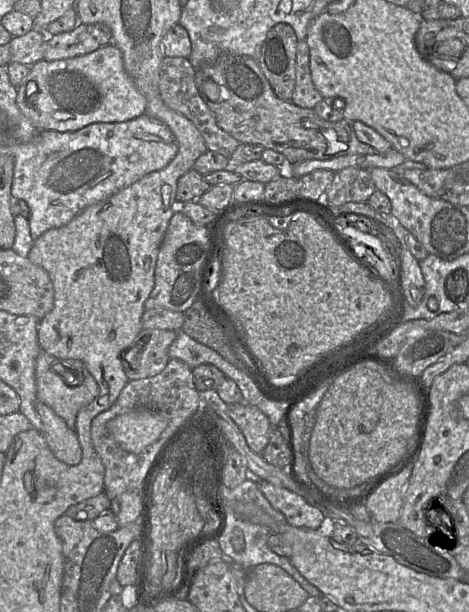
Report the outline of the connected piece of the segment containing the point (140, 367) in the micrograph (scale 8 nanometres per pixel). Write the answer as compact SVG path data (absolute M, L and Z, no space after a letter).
M142 329L122 353L122 365L129 381L156 376L167 366L168 349L178 331Z

